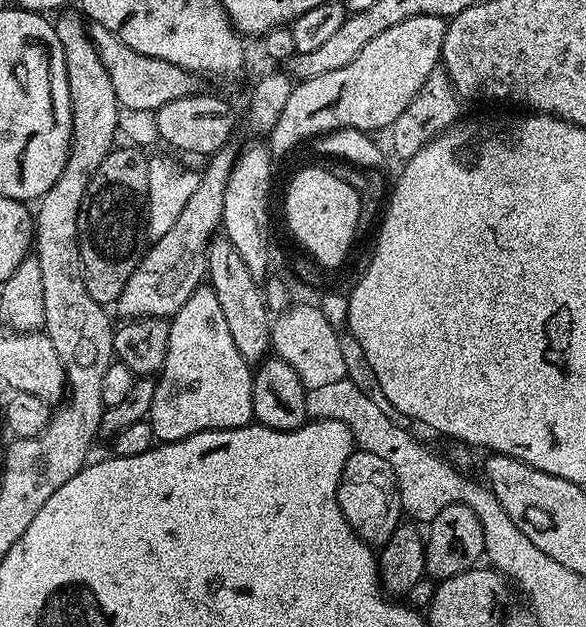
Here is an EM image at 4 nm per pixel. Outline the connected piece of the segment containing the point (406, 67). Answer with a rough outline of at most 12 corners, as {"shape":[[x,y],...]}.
{"shape":[[444,16],[375,34],[355,62],[294,83],[267,133],[389,130],[439,67]]}

